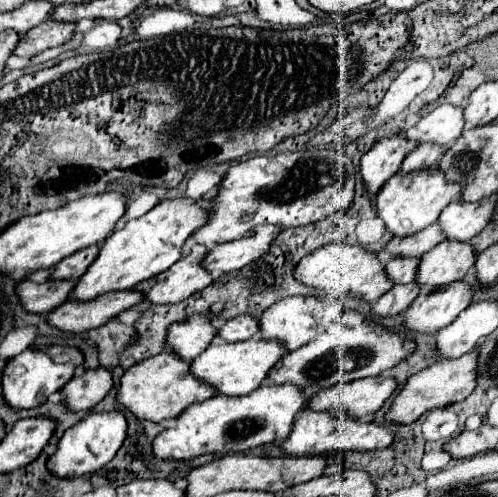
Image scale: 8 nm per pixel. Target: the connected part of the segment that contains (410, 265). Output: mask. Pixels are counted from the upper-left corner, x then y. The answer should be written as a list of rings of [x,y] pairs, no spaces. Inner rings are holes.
[[[390,258],[384,268],[392,284],[408,284],[410,280],[414,280],[416,266],[418,266],[418,260],[414,258]]]

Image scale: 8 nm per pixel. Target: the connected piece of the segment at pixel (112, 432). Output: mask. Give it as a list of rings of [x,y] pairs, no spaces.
[[[104,412],[104,414],[88,414],[84,420],[74,424],[64,432],[58,440],[56,452],[48,458],[46,468],[54,476],[86,476],[98,472],[104,464],[108,464],[126,438],[126,420],[120,412]]]

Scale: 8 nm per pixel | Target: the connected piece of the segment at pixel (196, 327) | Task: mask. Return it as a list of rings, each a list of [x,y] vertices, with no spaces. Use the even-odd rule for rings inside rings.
[[[190,316],[184,322],[176,322],[168,328],[166,348],[178,354],[178,358],[190,362],[194,356],[206,350],[216,330],[210,326],[206,316]]]

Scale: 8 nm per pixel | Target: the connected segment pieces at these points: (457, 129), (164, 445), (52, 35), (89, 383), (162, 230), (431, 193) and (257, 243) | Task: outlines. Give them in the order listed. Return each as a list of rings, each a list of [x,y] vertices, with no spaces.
[[[440,104],[428,116],[424,116],[418,124],[404,130],[404,138],[416,140],[418,144],[448,146],[462,134],[462,128],[464,128],[462,108]]]
[[[262,384],[246,396],[222,396],[216,394],[204,402],[190,404],[176,416],[176,424],[164,428],[152,440],[152,454],[158,460],[190,460],[204,454],[236,454],[250,448],[280,442],[290,430],[294,416],[302,410],[306,394],[296,386]]]
[[[50,18],[42,24],[38,24],[36,28],[32,28],[30,32],[26,32],[26,36],[20,38],[20,44],[16,46],[14,54],[16,56],[36,56],[48,48],[62,46],[72,38],[74,28],[76,28],[76,24],[58,22],[58,20]]]
[[[96,368],[74,376],[60,392],[64,394],[62,402],[68,412],[92,410],[112,388],[112,376],[106,368]]]
[[[192,198],[162,200],[144,216],[126,222],[120,230],[114,230],[114,234],[106,238],[98,258],[88,266],[88,272],[78,278],[74,290],[70,292],[70,300],[90,302],[106,292],[132,290],[138,282],[168,270],[180,258],[182,244],[206,222],[206,208],[208,206],[198,206]]]
[[[422,170],[422,172],[412,172],[410,176],[400,176],[394,174],[382,192],[376,196],[376,212],[384,220],[388,232],[392,232],[398,238],[412,236],[430,224],[434,224],[446,204],[450,204],[454,198],[460,196],[460,190],[456,184],[448,184],[438,170]]]
[[[260,226],[258,232],[250,238],[242,238],[242,240],[234,240],[234,242],[224,242],[224,244],[216,244],[214,248],[210,248],[202,260],[202,266],[214,276],[218,278],[220,274],[232,272],[232,270],[240,270],[244,266],[248,266],[252,260],[260,258],[270,242],[276,238],[276,234],[282,228],[270,228],[270,226]]]

